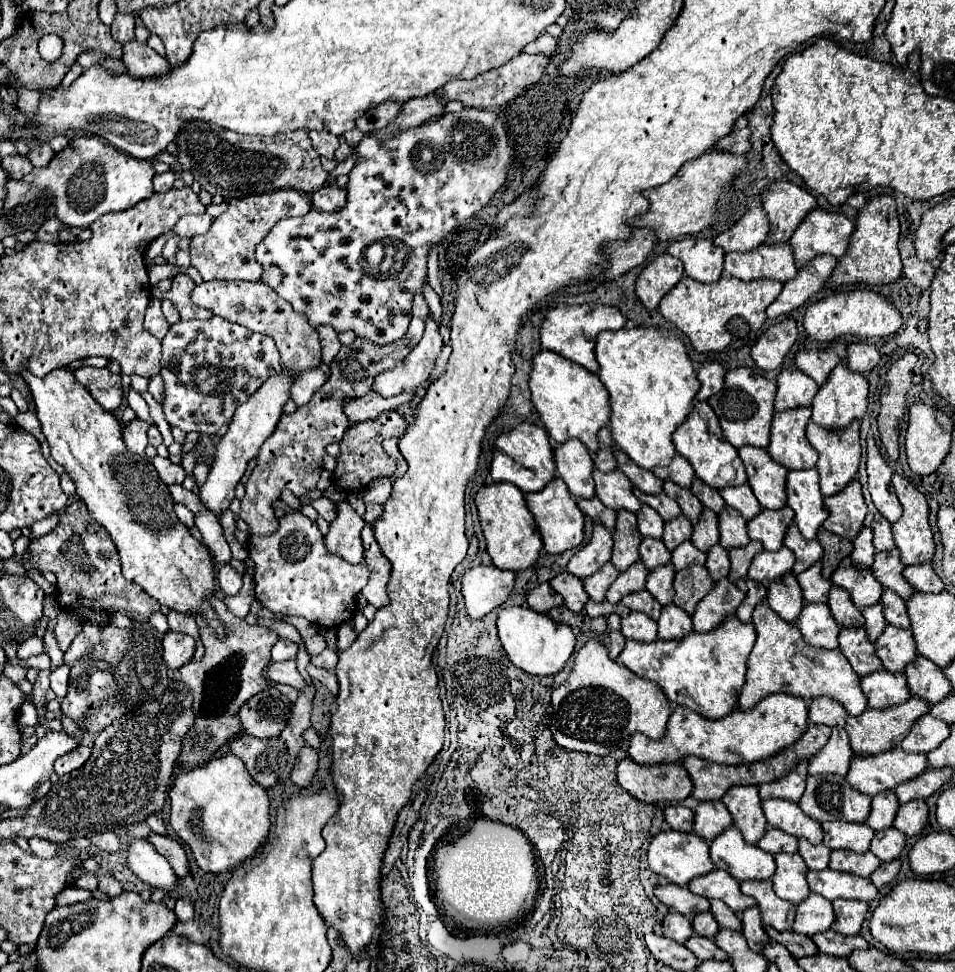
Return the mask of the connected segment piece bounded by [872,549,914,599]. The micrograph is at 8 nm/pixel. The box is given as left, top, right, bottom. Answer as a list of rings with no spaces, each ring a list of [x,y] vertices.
[[[892,549],[892,551],[882,551],[882,553],[876,553],[876,559],[874,559],[874,575],[876,579],[896,591],[898,595],[902,595],[902,599],[910,599],[914,595],[914,589],[910,587],[910,583],[906,583],[902,571],[904,571],[904,565],[900,561],[900,551],[898,549]]]

